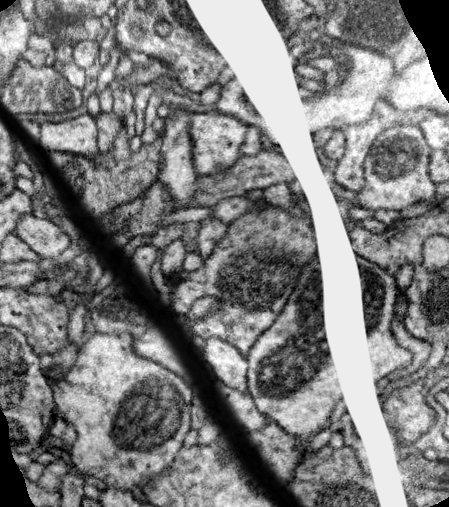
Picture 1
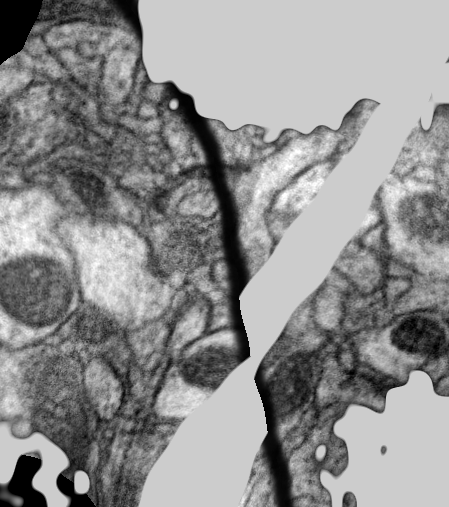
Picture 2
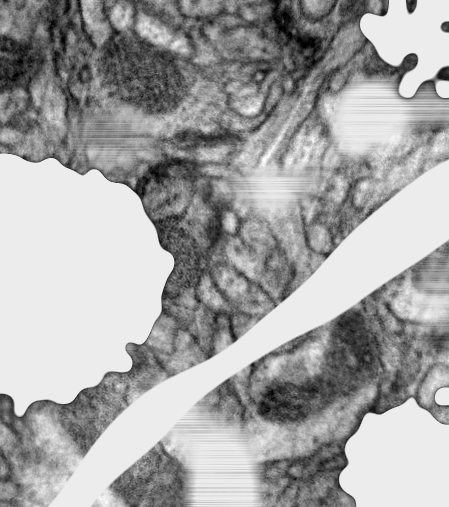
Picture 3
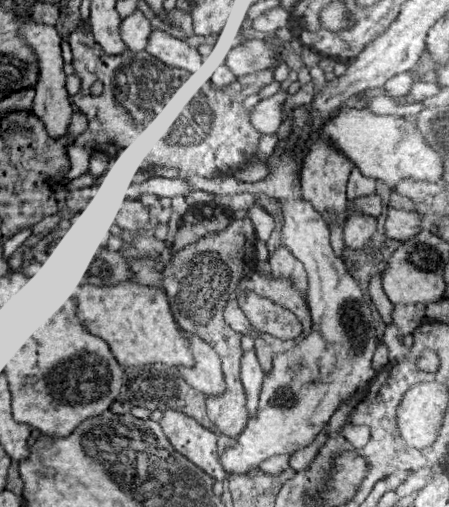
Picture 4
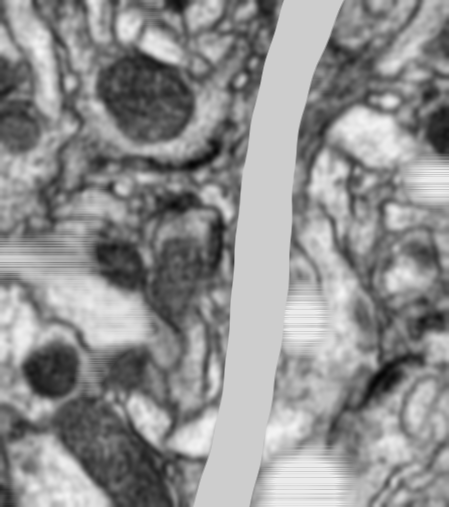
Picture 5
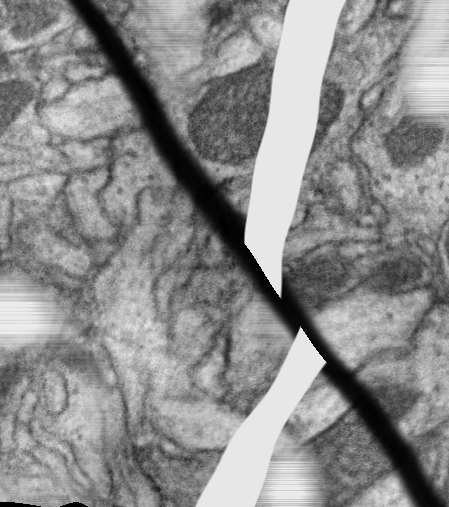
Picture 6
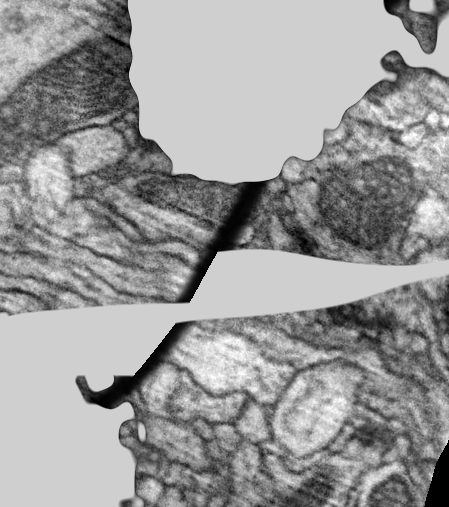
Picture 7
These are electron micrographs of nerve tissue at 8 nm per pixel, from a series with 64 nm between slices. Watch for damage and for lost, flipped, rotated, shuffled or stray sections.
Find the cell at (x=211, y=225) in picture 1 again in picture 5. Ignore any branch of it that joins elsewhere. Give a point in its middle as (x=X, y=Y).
(x=301, y=276)

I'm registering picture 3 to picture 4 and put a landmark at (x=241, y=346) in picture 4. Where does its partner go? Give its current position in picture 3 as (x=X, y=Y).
(x=216, y=327)

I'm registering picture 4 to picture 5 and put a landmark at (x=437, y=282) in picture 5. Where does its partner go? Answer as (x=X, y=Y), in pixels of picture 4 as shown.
(x=439, y=288)

